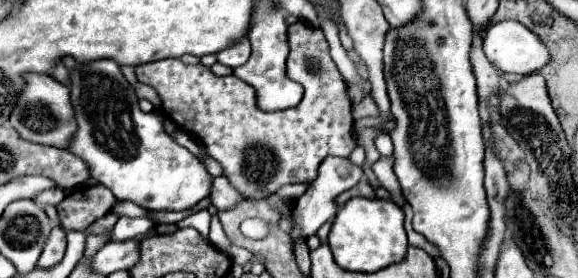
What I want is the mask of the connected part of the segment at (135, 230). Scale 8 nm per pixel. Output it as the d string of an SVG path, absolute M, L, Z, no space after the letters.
M120 218L112 230L112 240L146 236L150 230L154 230L154 226L156 224L150 218Z

